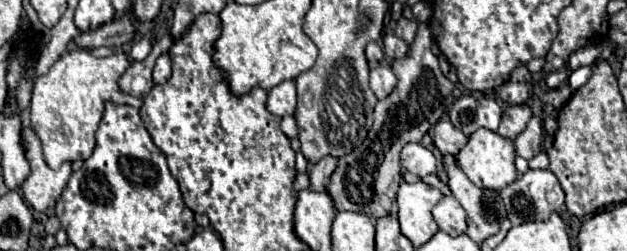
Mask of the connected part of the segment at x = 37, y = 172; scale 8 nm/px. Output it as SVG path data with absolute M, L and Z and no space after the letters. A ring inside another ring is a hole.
M33 128L21 130L21 142L25 150L25 158L31 166L29 178L21 186L21 194L29 206L37 212L45 212L47 208L55 206L61 192L67 186L71 176L71 162L63 162L59 170L51 170L41 154L41 142Z

